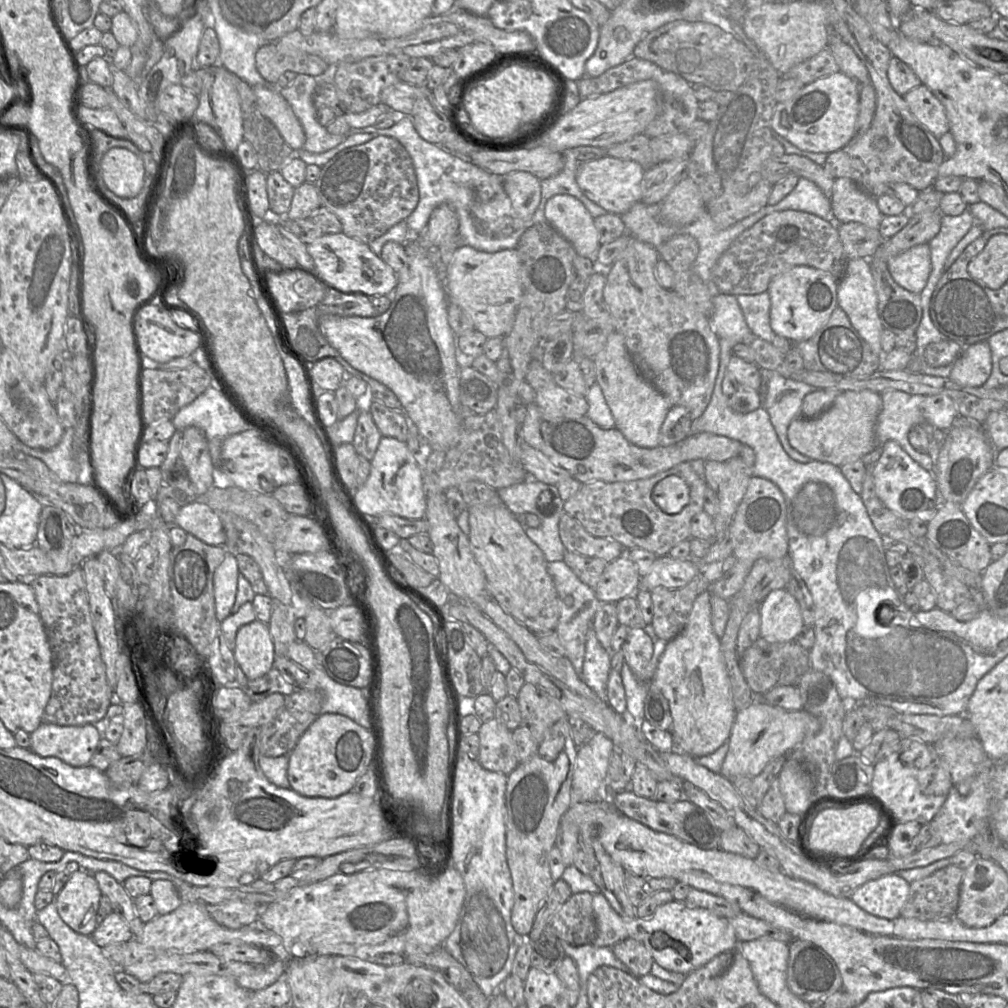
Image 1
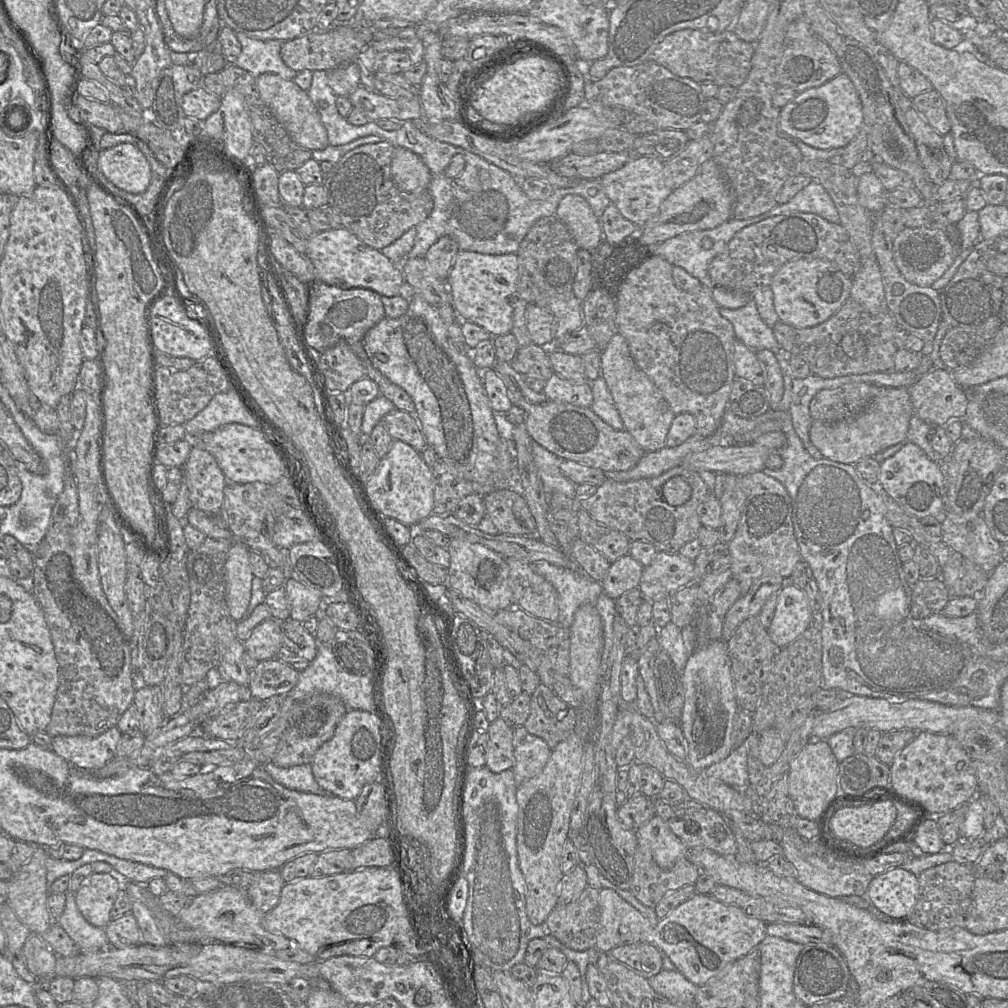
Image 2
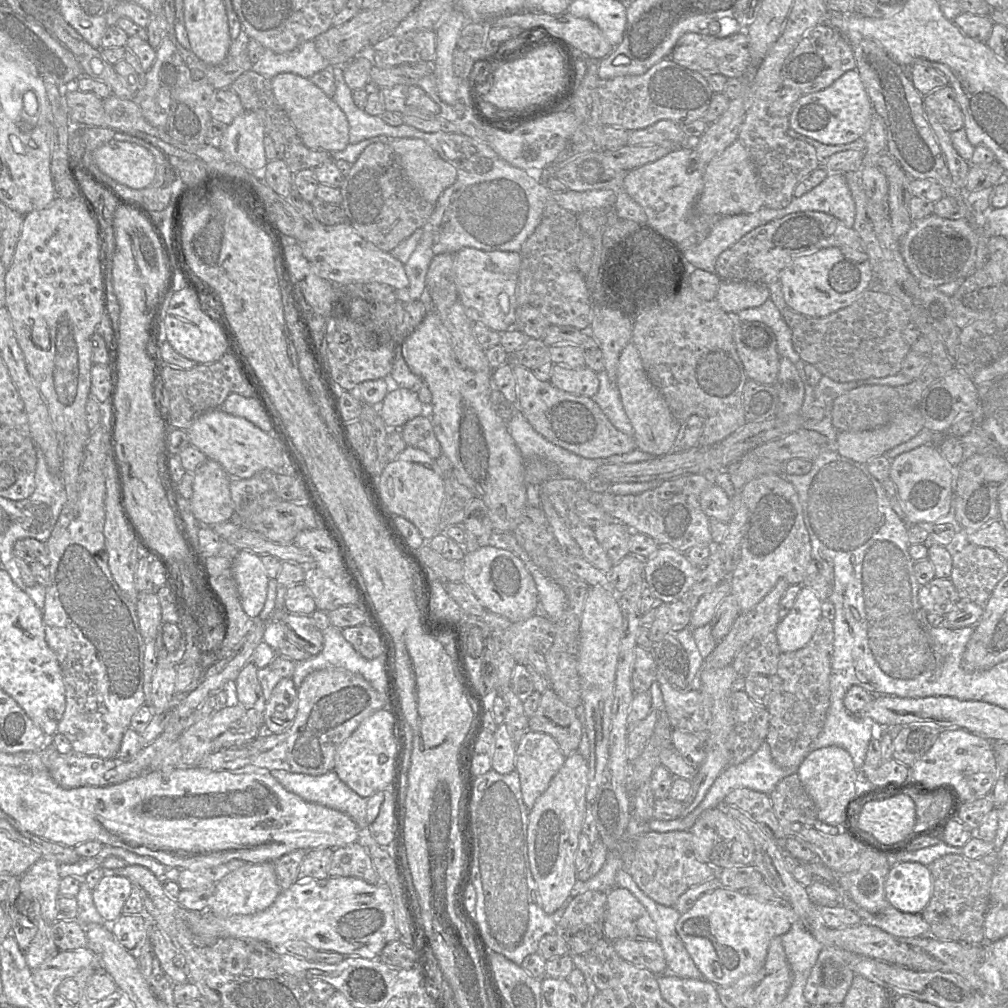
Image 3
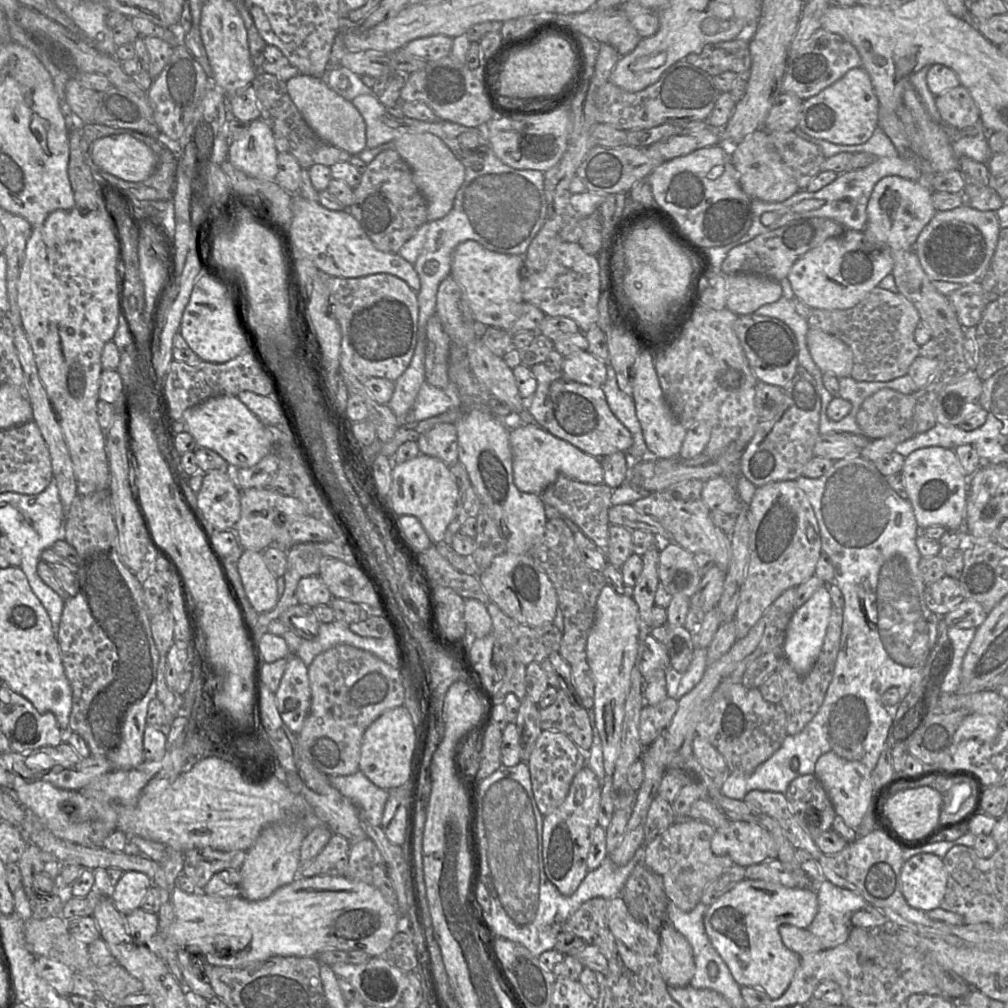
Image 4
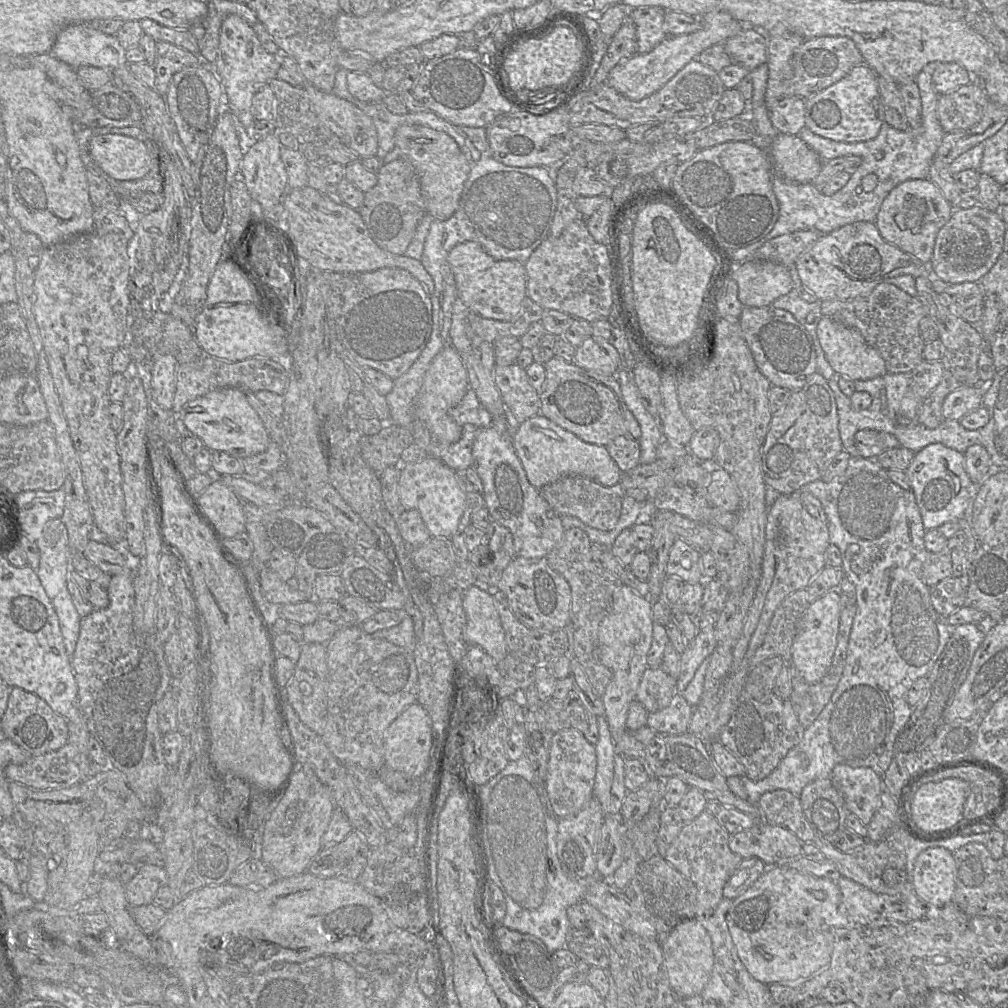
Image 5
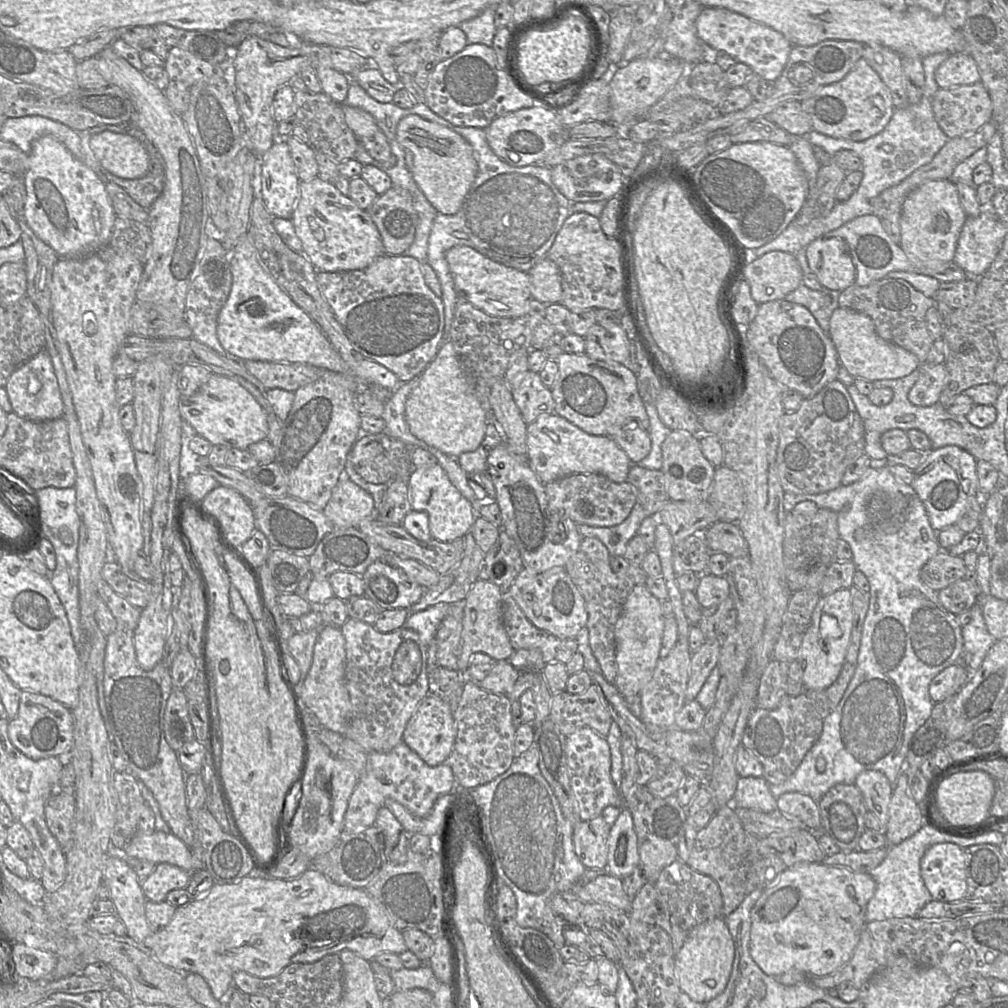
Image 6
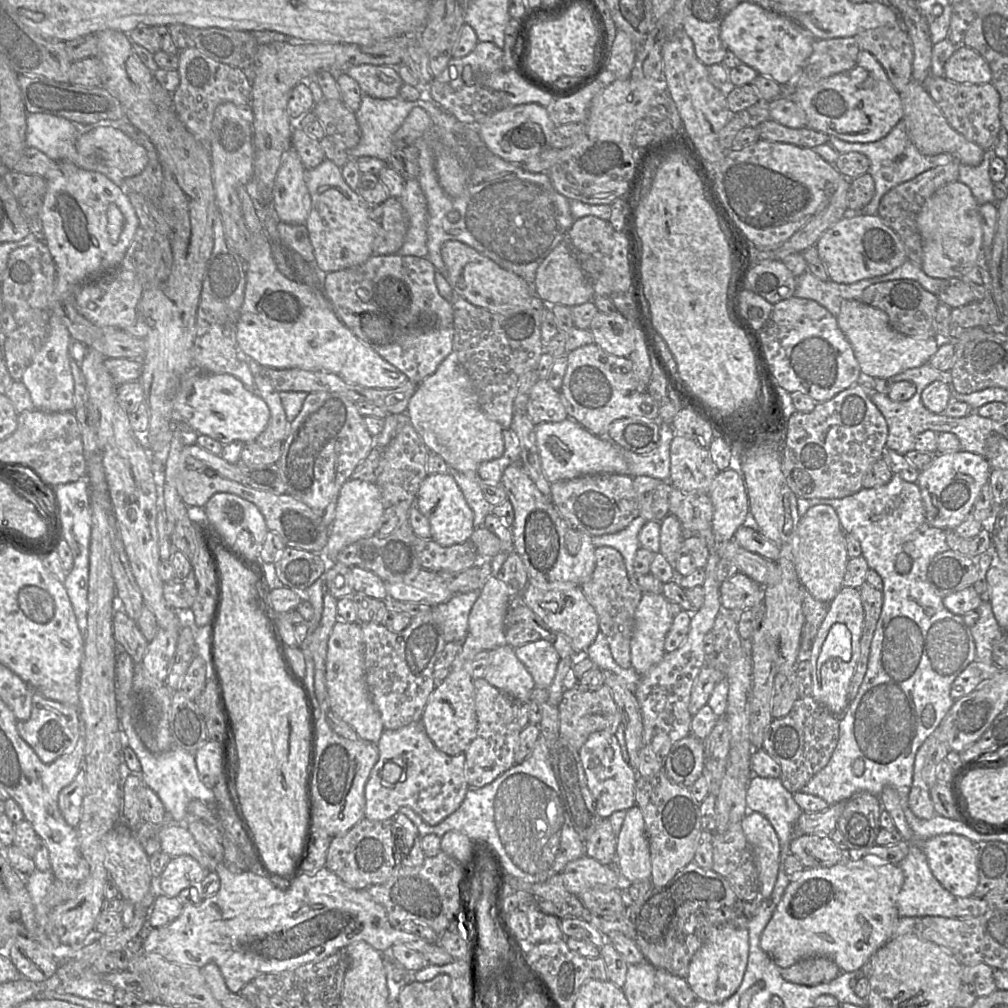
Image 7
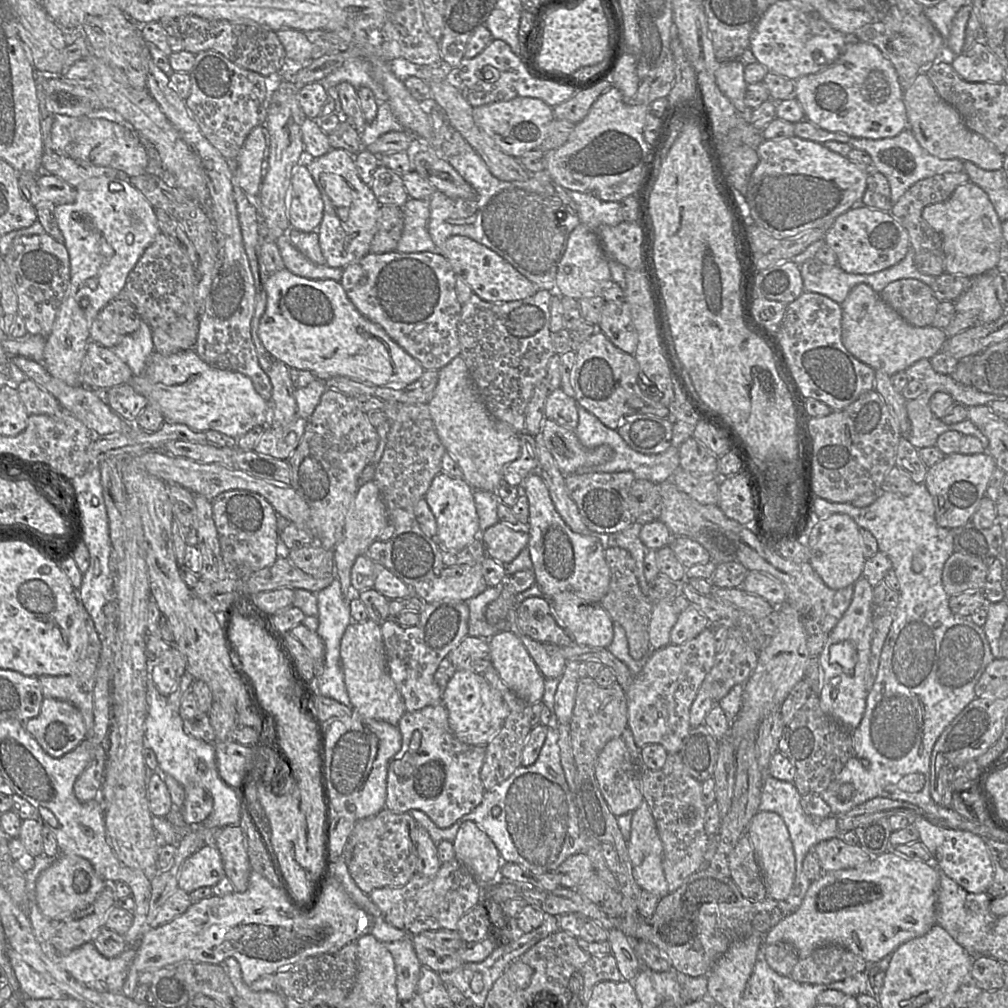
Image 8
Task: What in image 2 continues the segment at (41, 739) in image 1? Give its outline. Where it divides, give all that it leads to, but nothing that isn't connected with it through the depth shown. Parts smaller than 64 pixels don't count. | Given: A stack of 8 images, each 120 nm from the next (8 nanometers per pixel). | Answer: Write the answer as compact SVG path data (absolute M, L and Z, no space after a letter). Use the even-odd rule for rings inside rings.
M117 727L97 737L56 736L52 738L52 751L80 770L95 771L115 759L121 737Z

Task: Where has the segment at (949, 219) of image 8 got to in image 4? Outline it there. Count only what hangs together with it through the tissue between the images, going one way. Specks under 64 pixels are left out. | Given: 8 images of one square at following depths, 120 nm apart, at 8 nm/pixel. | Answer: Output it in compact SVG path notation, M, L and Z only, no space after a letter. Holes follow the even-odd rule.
M895 175L880 179L867 205L869 229L880 241L880 244L871 245L913 251L920 232L937 212L932 204L932 193L925 181L912 181Z

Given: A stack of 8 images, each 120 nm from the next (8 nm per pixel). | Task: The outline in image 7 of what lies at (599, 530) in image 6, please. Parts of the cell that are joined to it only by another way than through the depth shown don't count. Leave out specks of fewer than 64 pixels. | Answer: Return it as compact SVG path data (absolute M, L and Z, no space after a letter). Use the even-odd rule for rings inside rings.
M638 515L627 527L616 533L592 536L592 542L595 547L613 547L622 554L632 583L637 583L637 573L634 570L633 562L637 550L641 547L639 533L645 523L646 520L641 515Z

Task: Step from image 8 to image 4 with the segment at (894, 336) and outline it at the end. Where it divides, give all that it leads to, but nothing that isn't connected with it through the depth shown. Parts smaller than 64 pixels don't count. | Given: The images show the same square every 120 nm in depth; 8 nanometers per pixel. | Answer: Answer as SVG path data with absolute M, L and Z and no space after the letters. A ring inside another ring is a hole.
M808 329L807 348L822 373L830 373L838 378L850 376L853 353L838 337L821 330Z

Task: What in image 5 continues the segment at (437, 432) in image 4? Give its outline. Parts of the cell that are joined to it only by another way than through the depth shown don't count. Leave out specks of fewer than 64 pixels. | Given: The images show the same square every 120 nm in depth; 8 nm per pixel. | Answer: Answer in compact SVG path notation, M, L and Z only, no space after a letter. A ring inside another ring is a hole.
M463 427L459 441L445 448L439 448L438 458L454 471L473 466L472 447L478 427Z

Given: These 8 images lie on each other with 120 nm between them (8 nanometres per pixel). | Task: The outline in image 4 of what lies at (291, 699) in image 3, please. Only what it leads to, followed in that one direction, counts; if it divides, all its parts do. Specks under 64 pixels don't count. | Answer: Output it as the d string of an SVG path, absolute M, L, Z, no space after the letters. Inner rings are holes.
M296 655L287 658L286 670L275 692L276 705L285 725L292 732L299 733L311 704L308 666Z

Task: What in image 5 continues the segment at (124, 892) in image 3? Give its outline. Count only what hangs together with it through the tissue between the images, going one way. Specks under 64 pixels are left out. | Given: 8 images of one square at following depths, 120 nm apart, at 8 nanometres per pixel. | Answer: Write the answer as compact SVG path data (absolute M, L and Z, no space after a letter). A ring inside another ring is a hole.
M141 864L137 874L125 884L129 905L134 908L152 904L157 891L167 885L167 880L167 873L161 864Z

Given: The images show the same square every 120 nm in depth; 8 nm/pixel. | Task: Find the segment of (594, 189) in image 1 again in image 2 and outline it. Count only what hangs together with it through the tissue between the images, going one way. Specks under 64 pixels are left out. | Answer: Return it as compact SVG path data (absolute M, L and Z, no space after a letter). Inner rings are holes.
M636 156L621 168L604 174L600 181L610 202L626 219L641 227L658 213L661 204L672 193L664 185L663 168L664 162L657 158Z

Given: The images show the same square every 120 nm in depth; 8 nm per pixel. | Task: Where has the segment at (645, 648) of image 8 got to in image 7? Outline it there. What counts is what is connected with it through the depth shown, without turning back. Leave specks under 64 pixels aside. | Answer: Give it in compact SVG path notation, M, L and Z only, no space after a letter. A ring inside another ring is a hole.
M596 547L595 569L590 579L580 587L598 615L600 632L607 639L614 661L622 668L631 667L631 639L635 627L635 611L643 593L637 583L631 582L622 554L613 547Z

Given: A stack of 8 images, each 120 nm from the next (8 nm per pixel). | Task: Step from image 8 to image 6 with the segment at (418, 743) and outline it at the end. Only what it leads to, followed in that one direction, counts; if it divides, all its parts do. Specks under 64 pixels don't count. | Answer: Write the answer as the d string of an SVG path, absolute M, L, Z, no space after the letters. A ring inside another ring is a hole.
M400 742L390 752L368 753L366 770L354 789L344 816L343 833L362 832L373 826L378 811L388 799L403 805L409 812L418 816L428 816L436 801L447 794L455 795L461 789L447 763L438 766L427 765L417 753L405 743Z

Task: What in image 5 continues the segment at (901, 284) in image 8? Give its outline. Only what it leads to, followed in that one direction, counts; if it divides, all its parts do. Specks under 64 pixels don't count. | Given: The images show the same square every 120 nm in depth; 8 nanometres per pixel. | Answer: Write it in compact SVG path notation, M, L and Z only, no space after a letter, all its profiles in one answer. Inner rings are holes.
M881 282L868 294L851 300L823 300L821 314L834 321L851 327L861 333L865 342L876 349L885 361L887 373L897 374L911 372L924 360L925 342L919 330L920 321L927 315L926 307L917 299L893 284Z

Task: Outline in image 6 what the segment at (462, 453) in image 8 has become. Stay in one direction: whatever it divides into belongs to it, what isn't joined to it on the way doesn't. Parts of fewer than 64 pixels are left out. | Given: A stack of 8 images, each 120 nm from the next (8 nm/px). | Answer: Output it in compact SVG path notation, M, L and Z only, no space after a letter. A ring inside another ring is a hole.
M445 341L436 357L419 375L419 383L406 401L405 419L415 437L453 458L473 452L481 446L488 426L488 410L478 399L475 379L462 363L452 342Z

